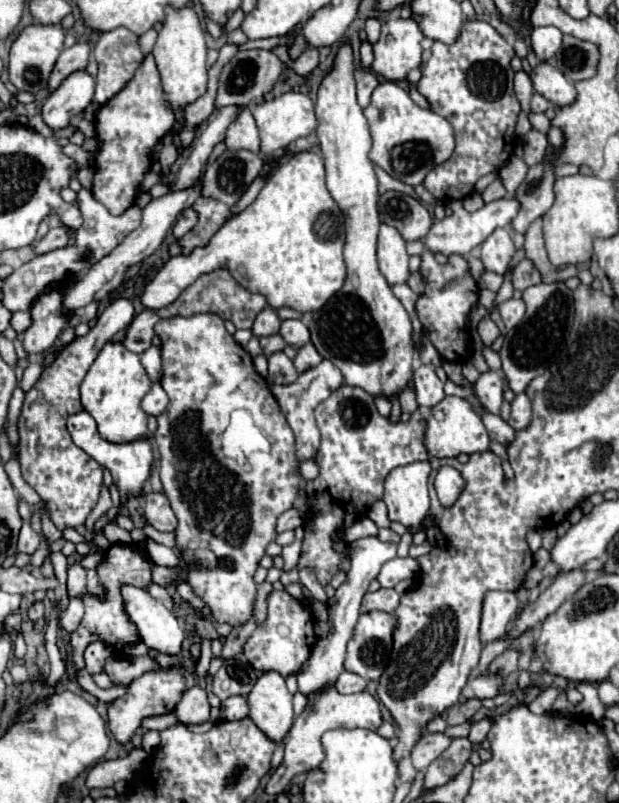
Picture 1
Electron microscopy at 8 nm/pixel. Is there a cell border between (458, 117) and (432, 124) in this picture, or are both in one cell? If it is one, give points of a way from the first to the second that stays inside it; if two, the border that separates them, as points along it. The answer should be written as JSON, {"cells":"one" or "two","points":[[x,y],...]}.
{"cells":"two","points":[[423,185],[424,178],[426,178],[428,172],[434,170],[442,162],[446,162],[456,149],[456,139],[452,124],[443,116],[429,109]]}

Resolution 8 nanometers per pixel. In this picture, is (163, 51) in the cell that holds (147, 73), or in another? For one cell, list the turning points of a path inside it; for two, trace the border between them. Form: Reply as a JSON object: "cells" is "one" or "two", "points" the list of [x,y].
{"cells":"two","points":[[152,53],[160,71],[164,96],[174,110]]}

